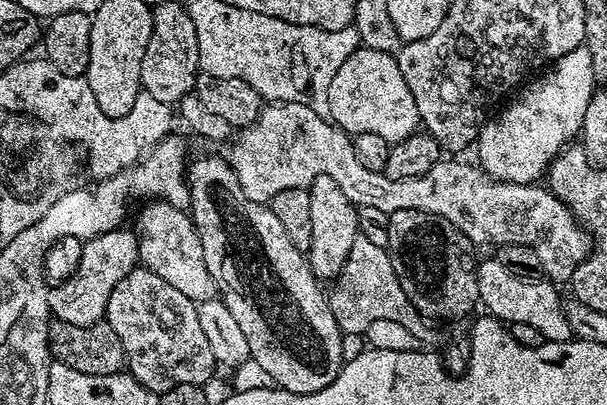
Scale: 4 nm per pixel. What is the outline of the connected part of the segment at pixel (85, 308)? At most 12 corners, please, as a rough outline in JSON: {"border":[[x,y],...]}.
{"border":[[135,232],[83,242],[76,270],[48,291],[62,323],[93,325],[140,261]]}

